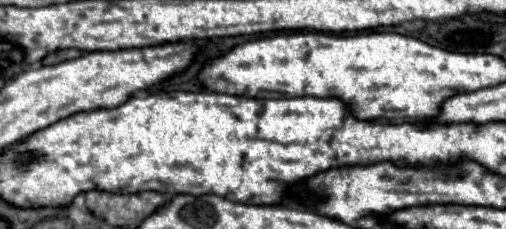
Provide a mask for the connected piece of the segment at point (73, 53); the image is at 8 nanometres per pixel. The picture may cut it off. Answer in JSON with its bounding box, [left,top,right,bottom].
[42,49,82,65]

